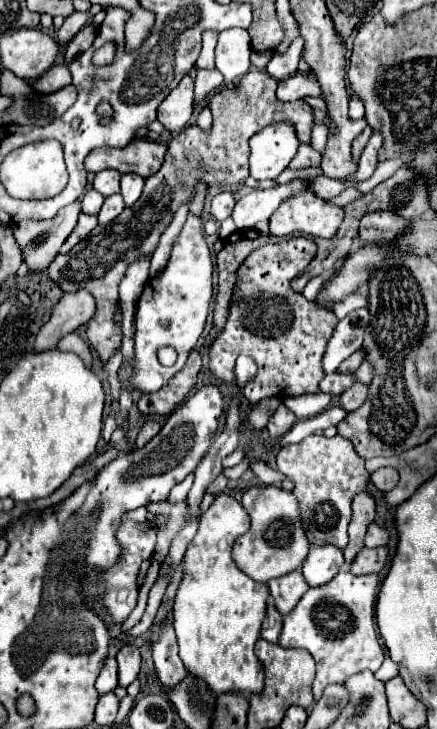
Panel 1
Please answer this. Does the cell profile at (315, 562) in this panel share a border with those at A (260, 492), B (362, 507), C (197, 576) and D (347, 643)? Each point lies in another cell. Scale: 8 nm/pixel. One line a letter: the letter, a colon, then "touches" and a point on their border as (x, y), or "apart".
A: touches (306, 557)
B: touches (343, 557)
C: apart
D: touches (330, 579)

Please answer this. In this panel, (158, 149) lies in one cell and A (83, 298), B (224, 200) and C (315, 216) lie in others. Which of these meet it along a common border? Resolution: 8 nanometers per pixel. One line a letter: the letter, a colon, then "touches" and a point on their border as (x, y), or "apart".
A: apart
B: apart
C: apart

